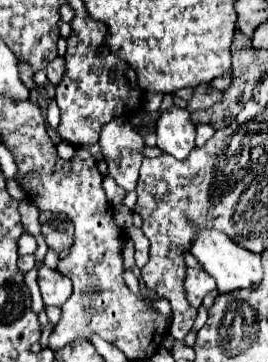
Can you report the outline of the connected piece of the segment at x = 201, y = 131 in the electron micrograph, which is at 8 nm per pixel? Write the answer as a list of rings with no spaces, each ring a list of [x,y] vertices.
[[[198,124],[196,126],[196,146],[204,146],[214,136],[214,128],[210,124]]]

